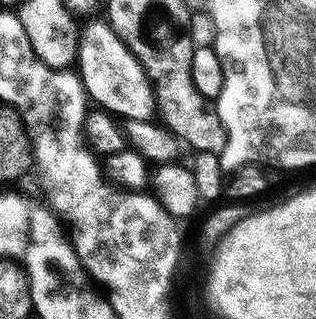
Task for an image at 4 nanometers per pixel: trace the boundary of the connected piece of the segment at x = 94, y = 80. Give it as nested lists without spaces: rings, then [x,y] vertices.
[[[93,17],[89,23],[80,28],[77,41],[77,62],[81,76],[81,84],[85,87],[85,94],[90,100],[93,99],[98,108],[104,109],[122,120],[130,119],[153,119],[155,115],[155,100],[153,97],[153,87],[145,75],[145,70],[139,65],[137,58],[123,45],[123,41],[113,32],[113,26],[104,18]]]

